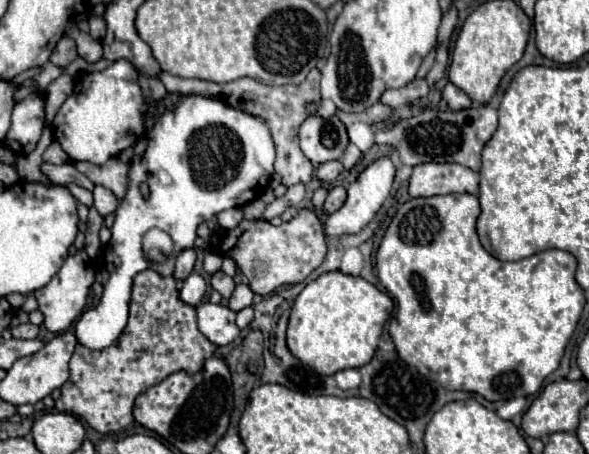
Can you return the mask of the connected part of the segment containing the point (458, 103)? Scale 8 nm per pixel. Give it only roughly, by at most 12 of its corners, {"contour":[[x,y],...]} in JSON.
{"contour":[[451,82],[443,90],[443,100],[451,110],[471,106],[471,98]]}

